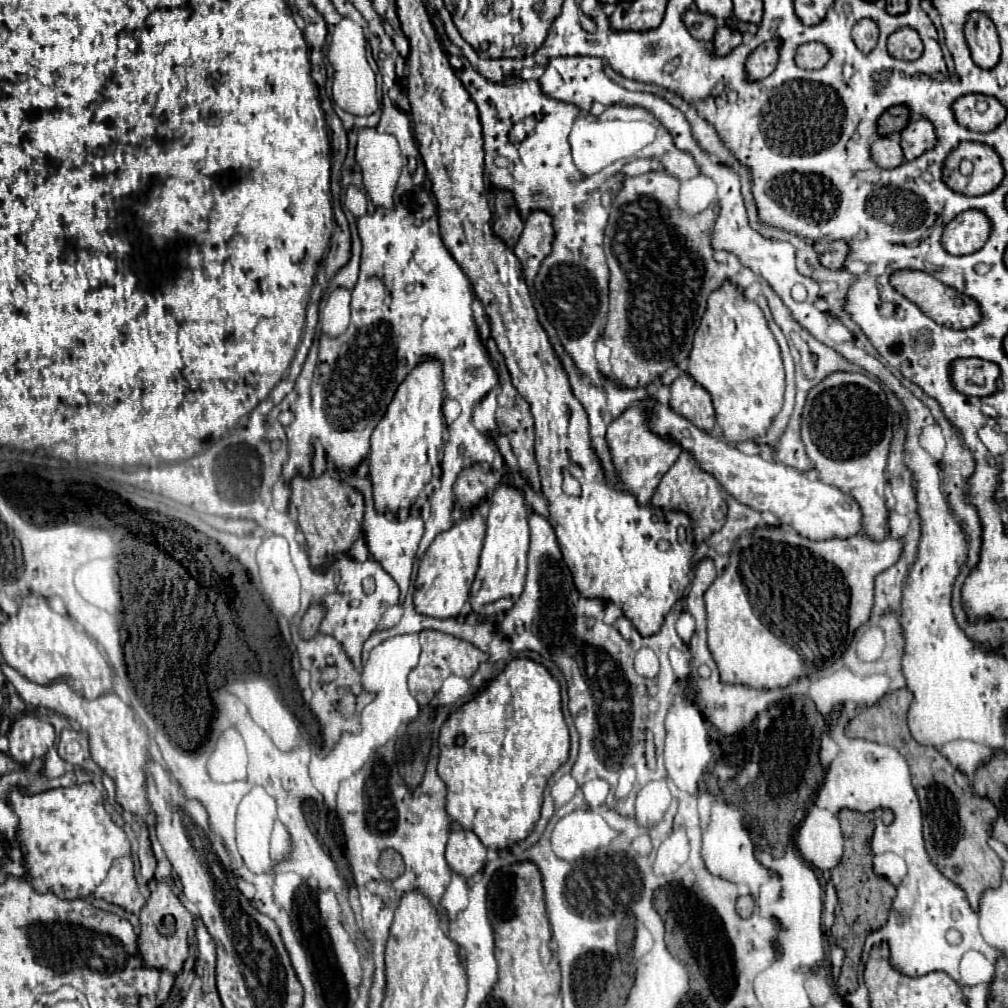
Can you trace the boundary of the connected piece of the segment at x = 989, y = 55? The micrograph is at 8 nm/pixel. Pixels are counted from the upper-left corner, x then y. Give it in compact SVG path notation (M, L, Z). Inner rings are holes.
M980 11L970 13L964 33L966 33L966 41L970 45L974 63L980 65L982 69L994 67L1000 59L1000 43L998 43L996 27L990 21L990 17Z

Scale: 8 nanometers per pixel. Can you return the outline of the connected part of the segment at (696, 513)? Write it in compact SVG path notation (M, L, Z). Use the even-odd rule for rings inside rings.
M682 451L678 461L662 477L650 503L658 505L662 509L682 509L682 511L690 513L690 517L694 519L694 539L698 545L704 539L708 539L714 531L722 529L722 525L726 521L726 509L728 509L724 495L726 495L724 487L698 465L694 455L690 451Z

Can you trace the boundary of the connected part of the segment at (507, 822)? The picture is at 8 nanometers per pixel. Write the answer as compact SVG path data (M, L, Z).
M516 657L476 697L450 713L440 729L438 775L446 783L446 811L452 821L472 829L486 847L502 849L528 837L540 817L542 795L552 773L568 761L570 731L562 715L560 683L538 661Z

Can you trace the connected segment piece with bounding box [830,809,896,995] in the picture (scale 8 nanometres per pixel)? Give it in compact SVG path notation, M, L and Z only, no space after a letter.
M842 809L838 813L838 819L842 825L842 833L846 837L846 851L840 865L832 871L834 887L838 891L838 909L836 909L836 921L830 933L834 941L846 951L846 961L842 965L842 973L838 979L838 985L840 985L838 993L846 995L858 987L858 965L860 965L864 939L868 937L870 931L880 929L886 923L892 899L896 897L896 887L872 871L870 839L874 831L874 813L858 813L858 811Z

